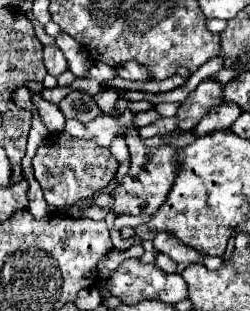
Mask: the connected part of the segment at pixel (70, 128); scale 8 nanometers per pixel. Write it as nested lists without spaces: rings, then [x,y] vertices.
[[[126,110],[124,114],[120,116],[106,116],[106,114],[100,114],[96,116],[92,122],[88,124],[82,124],[78,120],[66,120],[66,132],[74,138],[86,138],[86,140],[92,140],[96,142],[98,146],[102,148],[110,148],[110,144],[116,140],[116,138],[126,138],[126,132],[130,128],[138,130],[136,122],[134,122],[134,112],[132,110]]]

